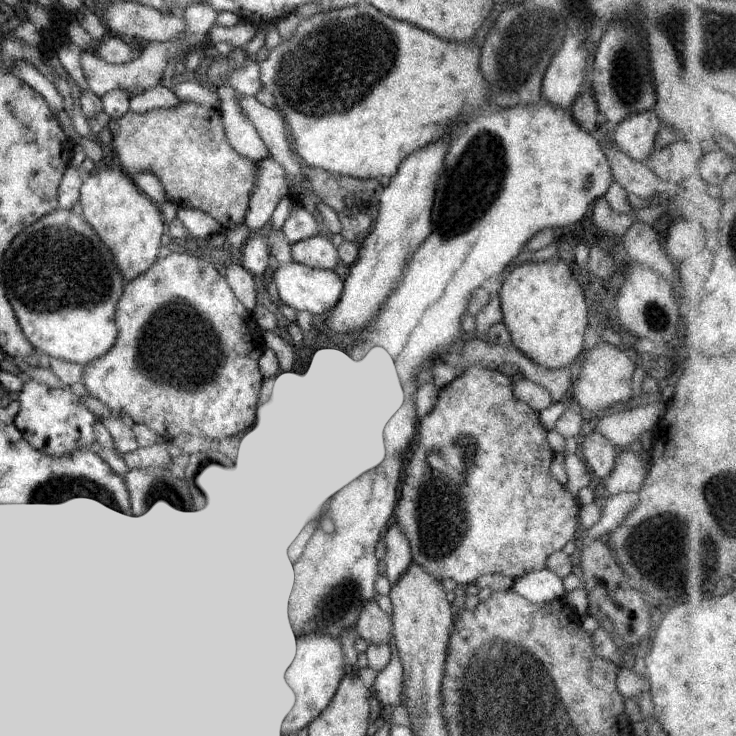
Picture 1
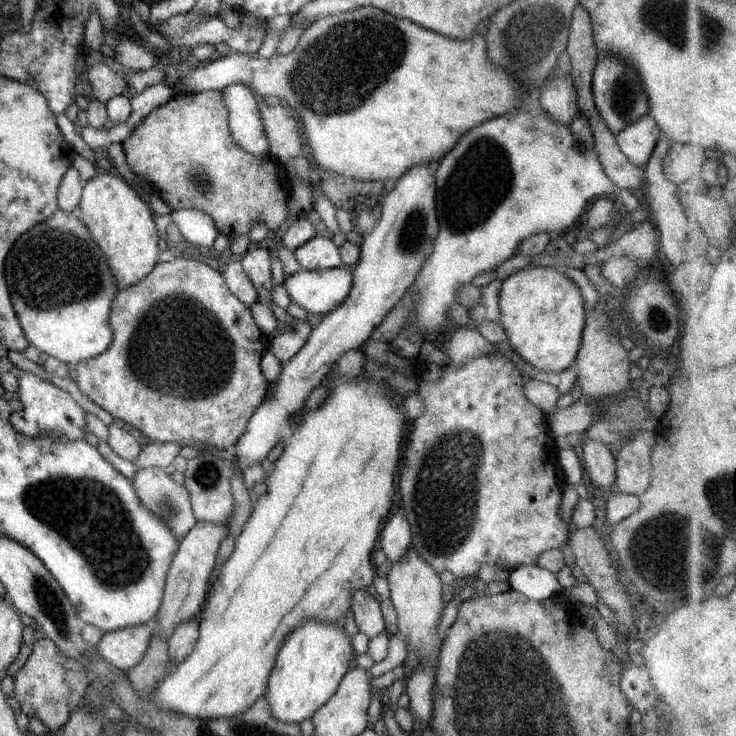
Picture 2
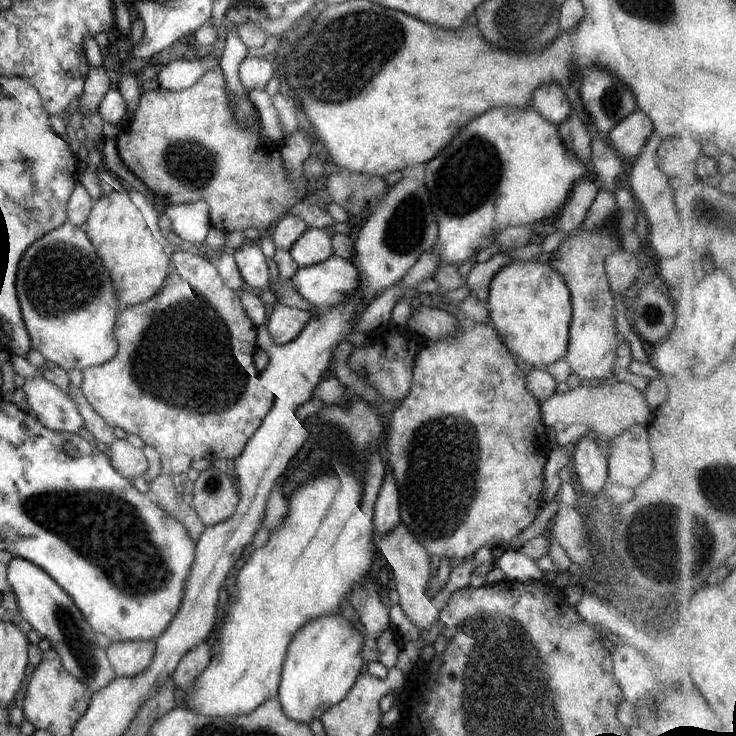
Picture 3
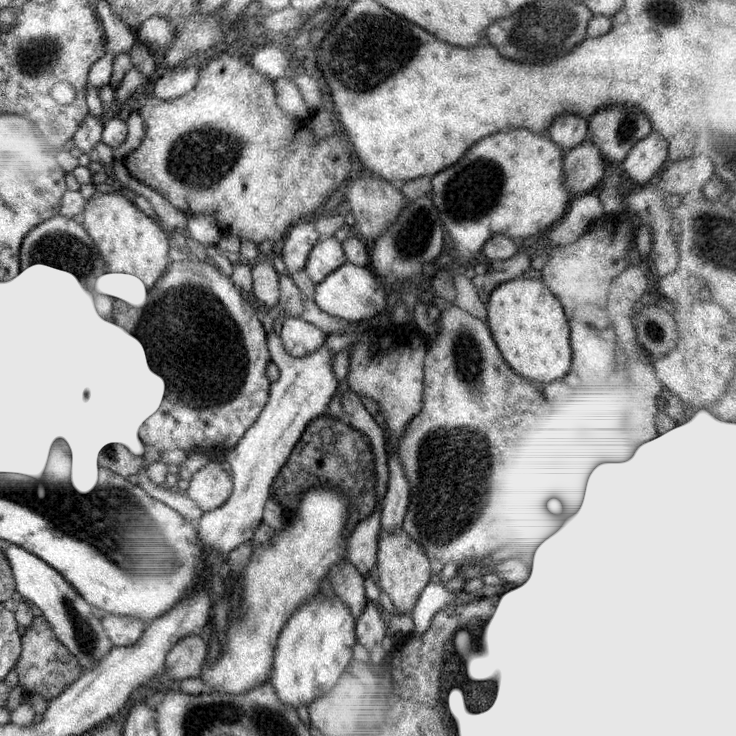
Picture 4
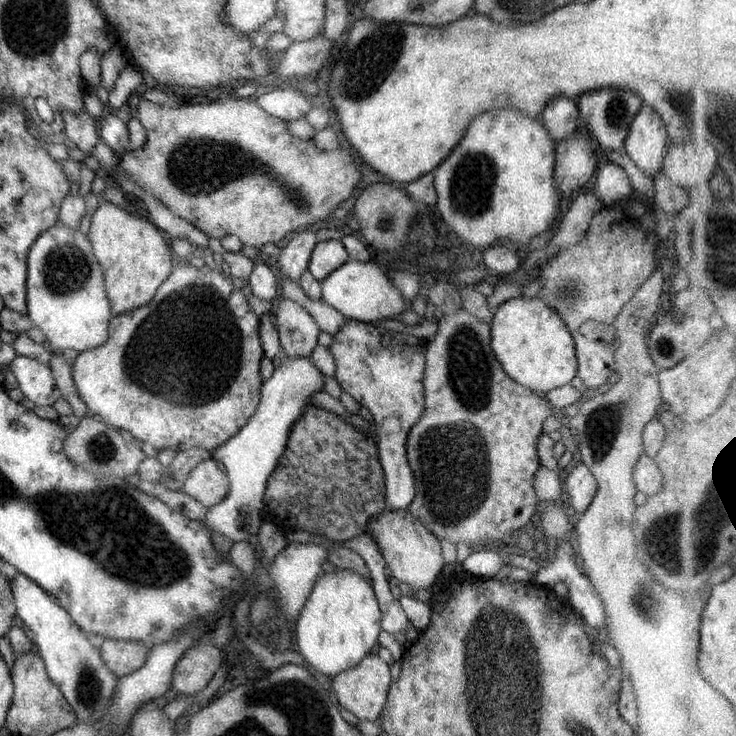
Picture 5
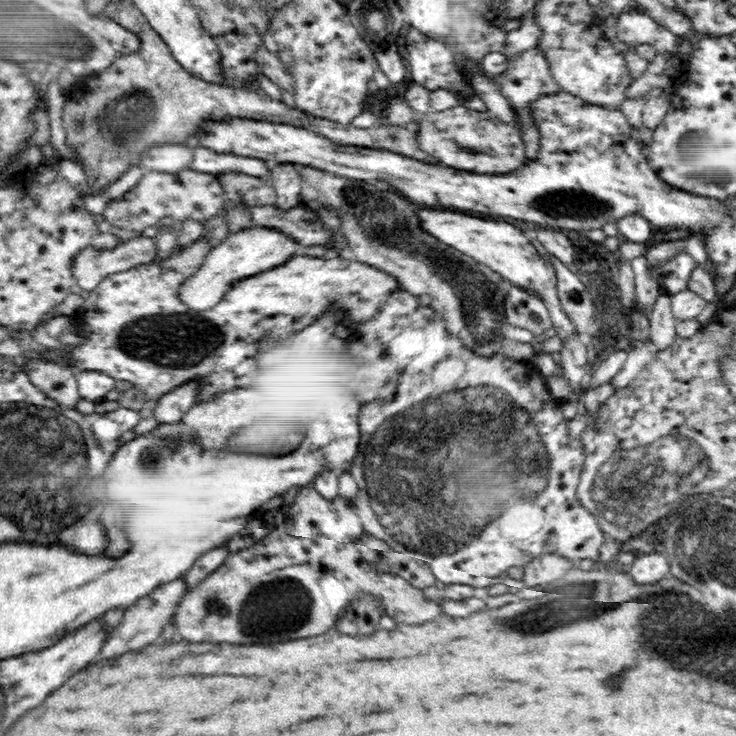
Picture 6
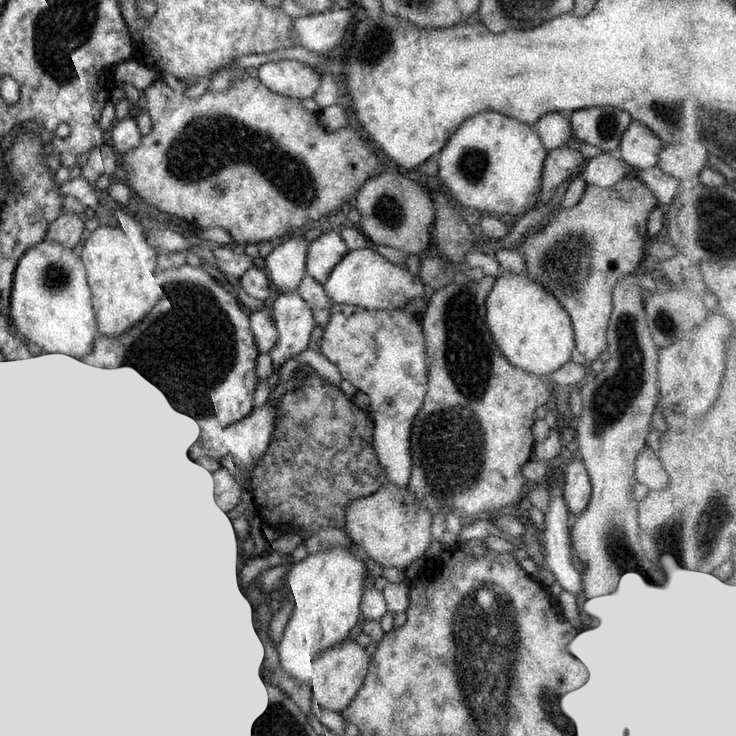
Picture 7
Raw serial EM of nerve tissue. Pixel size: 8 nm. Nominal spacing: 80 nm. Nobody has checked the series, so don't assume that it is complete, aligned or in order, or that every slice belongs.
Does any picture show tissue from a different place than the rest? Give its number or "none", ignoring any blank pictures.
6

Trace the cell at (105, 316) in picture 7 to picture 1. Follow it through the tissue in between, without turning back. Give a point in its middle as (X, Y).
(127, 222)

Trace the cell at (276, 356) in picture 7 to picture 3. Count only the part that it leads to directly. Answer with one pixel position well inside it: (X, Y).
(285, 323)

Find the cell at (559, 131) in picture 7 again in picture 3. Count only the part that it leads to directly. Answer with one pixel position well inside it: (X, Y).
(549, 101)

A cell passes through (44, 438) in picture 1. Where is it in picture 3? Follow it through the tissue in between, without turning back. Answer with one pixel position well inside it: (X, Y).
(51, 406)

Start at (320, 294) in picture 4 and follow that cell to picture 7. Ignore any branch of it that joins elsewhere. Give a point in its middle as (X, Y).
(361, 278)

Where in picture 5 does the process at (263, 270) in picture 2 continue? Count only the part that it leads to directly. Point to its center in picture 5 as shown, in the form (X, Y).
(263, 282)

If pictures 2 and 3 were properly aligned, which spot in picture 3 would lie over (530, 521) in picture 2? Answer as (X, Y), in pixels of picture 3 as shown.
(521, 511)

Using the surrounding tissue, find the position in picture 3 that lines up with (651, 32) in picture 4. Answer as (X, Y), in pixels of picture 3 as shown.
(624, 16)

